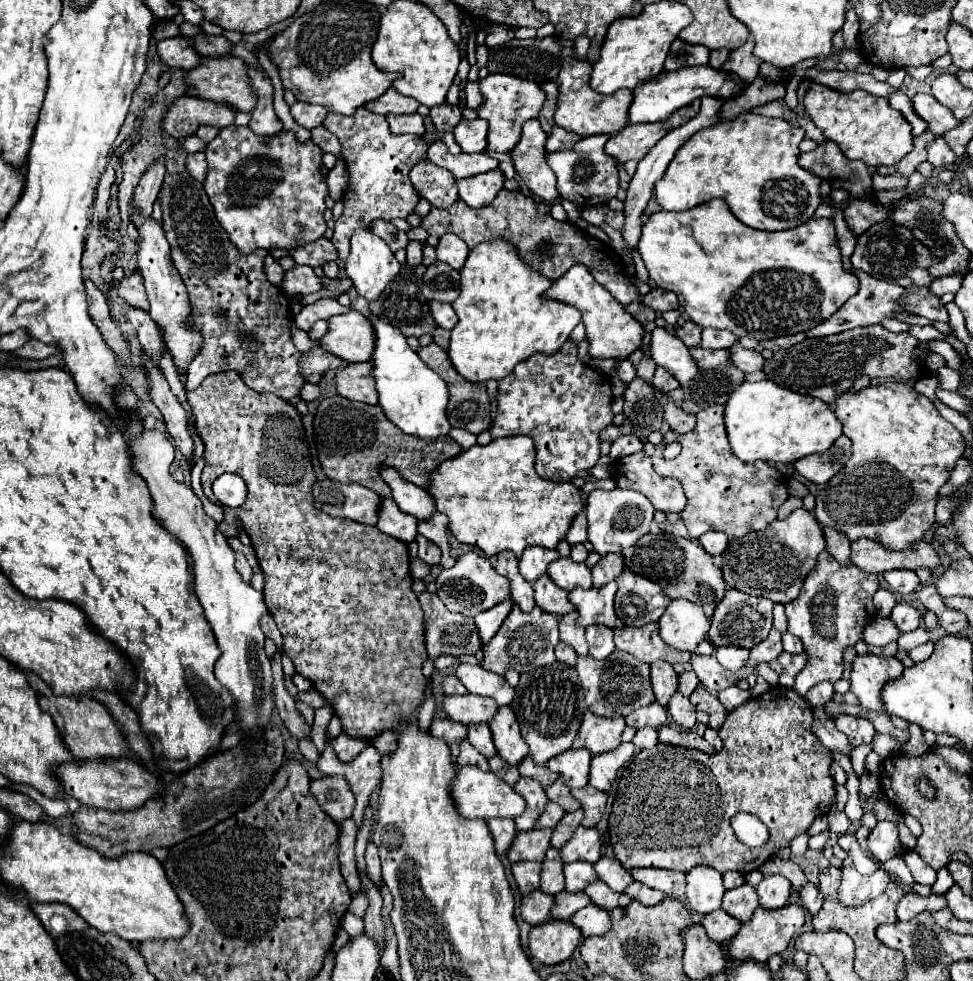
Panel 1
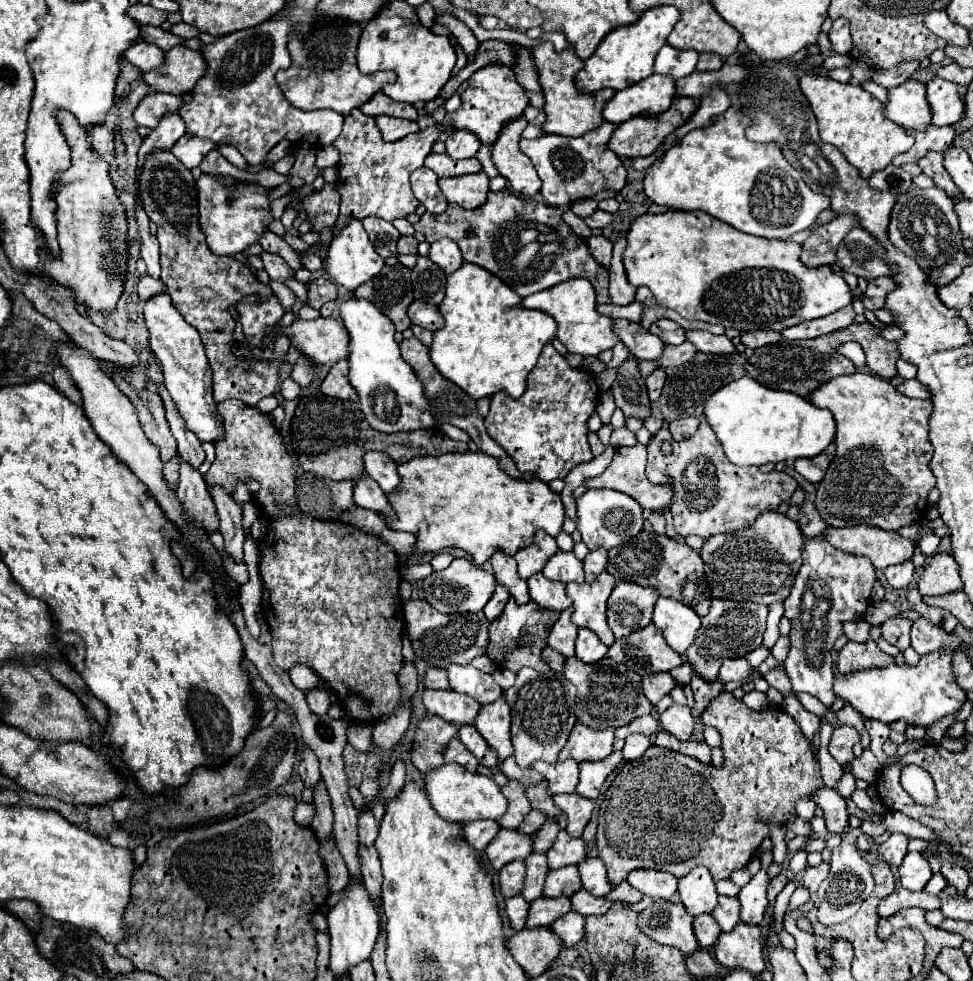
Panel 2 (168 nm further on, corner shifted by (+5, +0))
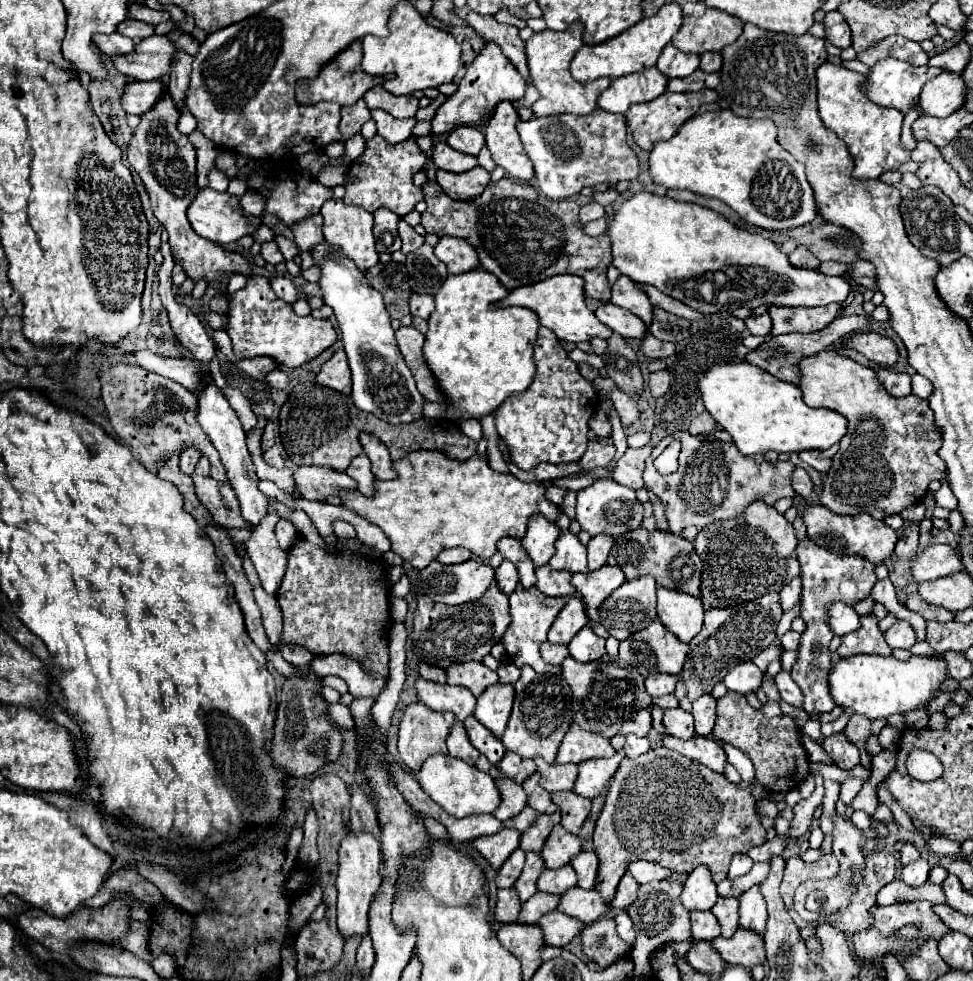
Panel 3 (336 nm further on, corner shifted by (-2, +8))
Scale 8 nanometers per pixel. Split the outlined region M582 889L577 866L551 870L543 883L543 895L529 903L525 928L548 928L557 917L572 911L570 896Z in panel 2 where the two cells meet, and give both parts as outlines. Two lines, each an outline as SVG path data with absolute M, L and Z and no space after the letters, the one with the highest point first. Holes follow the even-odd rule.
M565 866L549 871L543 883L543 896L547 898L570 897L581 889L581 876L579 876L577 866Z
M542 895L529 903L525 928L548 928L557 917L565 916L570 911L572 911L570 897L547 898Z

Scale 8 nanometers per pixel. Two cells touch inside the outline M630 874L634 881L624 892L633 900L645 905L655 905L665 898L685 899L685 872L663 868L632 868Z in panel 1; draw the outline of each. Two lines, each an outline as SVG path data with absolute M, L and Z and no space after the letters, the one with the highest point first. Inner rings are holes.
M632 868L630 874L646 887L662 892L667 898L685 899L686 873L663 868Z
M632 881L627 888L624 889L627 896L633 898L633 900L638 900L645 905L655 905L660 904L662 900L667 898L662 892L654 891L654 888L646 887L646 884L638 883L637 881Z

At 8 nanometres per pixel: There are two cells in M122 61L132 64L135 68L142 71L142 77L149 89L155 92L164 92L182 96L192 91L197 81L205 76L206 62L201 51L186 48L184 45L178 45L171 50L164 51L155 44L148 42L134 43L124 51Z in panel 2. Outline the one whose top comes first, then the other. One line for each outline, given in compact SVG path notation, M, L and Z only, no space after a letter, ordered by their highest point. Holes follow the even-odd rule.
M148 42L134 43L124 51L122 61L132 64L142 73L155 70L164 64L164 50Z
M178 45L164 51L164 64L142 73L142 77L150 90L181 97L192 91L197 81L205 76L205 69L201 51Z

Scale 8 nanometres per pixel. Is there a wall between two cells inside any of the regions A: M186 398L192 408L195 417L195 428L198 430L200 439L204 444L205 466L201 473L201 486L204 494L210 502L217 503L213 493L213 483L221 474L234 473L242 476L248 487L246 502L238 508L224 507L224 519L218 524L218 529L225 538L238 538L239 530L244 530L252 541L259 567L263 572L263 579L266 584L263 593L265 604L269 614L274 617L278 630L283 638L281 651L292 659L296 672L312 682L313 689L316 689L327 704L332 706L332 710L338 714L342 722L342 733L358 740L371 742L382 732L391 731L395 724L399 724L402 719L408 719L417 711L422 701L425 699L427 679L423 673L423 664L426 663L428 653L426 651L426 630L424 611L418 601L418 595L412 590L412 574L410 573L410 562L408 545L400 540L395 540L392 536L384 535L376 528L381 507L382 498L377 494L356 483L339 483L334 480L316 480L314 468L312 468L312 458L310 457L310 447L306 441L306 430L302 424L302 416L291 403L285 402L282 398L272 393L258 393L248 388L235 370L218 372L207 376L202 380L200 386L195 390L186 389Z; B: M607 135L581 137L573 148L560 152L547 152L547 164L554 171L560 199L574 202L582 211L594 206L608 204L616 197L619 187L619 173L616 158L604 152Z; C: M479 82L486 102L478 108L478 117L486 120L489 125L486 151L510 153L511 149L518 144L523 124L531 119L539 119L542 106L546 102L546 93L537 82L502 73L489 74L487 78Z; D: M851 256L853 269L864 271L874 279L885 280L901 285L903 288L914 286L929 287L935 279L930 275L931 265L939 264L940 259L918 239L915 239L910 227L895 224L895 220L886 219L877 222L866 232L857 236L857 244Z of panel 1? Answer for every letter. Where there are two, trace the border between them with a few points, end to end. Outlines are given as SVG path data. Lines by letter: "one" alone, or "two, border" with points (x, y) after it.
A: two, border (317, 481), (312, 486), (313, 504), (316, 507), (332, 516), (375, 525)
B: one
C: one
D: one

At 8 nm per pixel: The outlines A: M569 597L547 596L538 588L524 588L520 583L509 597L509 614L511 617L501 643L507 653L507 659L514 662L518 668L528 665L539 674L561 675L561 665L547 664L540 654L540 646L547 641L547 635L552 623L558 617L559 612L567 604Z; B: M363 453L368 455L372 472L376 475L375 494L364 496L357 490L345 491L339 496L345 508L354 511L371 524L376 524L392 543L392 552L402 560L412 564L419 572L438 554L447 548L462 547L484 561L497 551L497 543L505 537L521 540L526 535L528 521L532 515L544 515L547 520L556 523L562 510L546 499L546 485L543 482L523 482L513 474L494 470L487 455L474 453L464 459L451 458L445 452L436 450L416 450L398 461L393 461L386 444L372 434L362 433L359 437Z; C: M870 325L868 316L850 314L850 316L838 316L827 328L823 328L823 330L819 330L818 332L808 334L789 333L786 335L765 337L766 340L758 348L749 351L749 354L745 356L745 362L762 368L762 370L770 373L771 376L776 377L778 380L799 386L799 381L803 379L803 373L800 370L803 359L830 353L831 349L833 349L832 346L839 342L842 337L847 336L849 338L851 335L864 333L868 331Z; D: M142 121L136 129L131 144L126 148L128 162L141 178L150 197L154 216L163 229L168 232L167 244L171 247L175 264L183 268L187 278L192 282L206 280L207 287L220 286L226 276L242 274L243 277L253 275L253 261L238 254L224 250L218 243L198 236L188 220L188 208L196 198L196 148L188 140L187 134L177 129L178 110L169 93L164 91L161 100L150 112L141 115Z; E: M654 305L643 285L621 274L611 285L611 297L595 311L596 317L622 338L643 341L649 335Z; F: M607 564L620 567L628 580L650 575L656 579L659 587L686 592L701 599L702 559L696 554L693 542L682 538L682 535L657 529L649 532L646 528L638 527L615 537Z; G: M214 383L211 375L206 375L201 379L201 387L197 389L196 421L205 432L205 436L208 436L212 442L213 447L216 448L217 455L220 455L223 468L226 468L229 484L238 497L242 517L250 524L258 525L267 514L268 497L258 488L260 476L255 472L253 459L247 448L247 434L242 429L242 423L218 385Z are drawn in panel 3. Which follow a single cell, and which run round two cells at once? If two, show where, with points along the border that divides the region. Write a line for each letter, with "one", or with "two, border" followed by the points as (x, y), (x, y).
A: one
B: two, border (393, 461), (392, 467), (396, 472), (396, 476), (392, 479), (377, 480)
C: one
D: one
E: two, border (609, 301), (625, 307), (648, 325)
F: one
G: one

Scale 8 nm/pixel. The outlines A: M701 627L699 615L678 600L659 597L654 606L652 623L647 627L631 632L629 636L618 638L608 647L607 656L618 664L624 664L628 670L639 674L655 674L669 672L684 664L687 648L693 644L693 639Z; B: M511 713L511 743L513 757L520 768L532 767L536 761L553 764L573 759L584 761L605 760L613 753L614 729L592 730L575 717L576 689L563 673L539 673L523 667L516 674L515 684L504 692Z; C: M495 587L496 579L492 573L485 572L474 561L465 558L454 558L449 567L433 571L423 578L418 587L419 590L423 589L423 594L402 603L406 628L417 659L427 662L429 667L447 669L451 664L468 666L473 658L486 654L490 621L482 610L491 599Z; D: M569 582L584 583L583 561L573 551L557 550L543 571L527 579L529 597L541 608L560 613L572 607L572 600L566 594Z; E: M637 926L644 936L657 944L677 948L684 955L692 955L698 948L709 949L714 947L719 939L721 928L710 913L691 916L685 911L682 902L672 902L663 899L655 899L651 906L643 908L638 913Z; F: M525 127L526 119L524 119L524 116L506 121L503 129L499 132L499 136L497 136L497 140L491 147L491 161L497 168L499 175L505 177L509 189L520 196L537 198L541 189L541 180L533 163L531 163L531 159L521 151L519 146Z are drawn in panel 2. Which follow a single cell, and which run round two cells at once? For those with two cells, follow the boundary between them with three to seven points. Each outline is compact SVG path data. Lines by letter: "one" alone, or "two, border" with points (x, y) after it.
A: two, border (652, 622), (661, 633), (665, 642), (684, 657)
B: two, border (577, 721), (570, 729), (566, 741), (558, 752), (558, 760)
C: two, border (420, 597), (443, 613), (481, 611)
D: two, border (542, 571), (550, 579), (566, 584)
E: two, border (694, 916), (692, 931), (700, 947)
F: one

